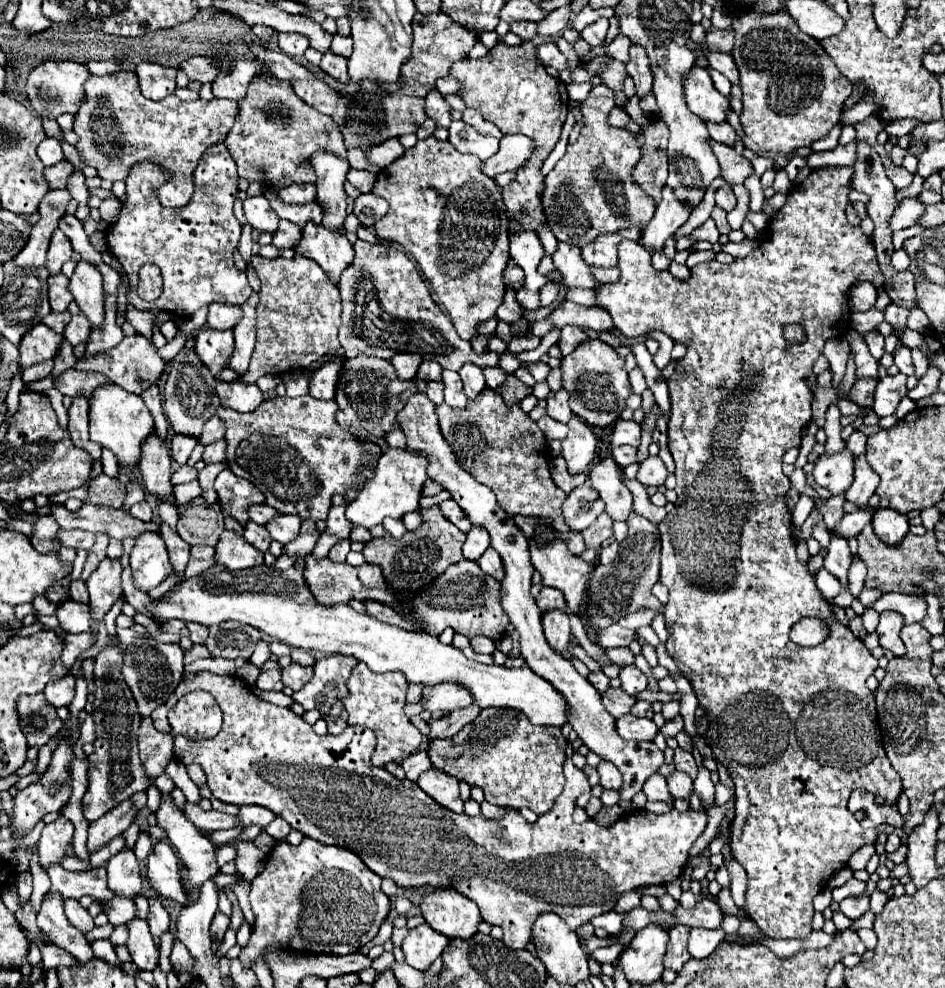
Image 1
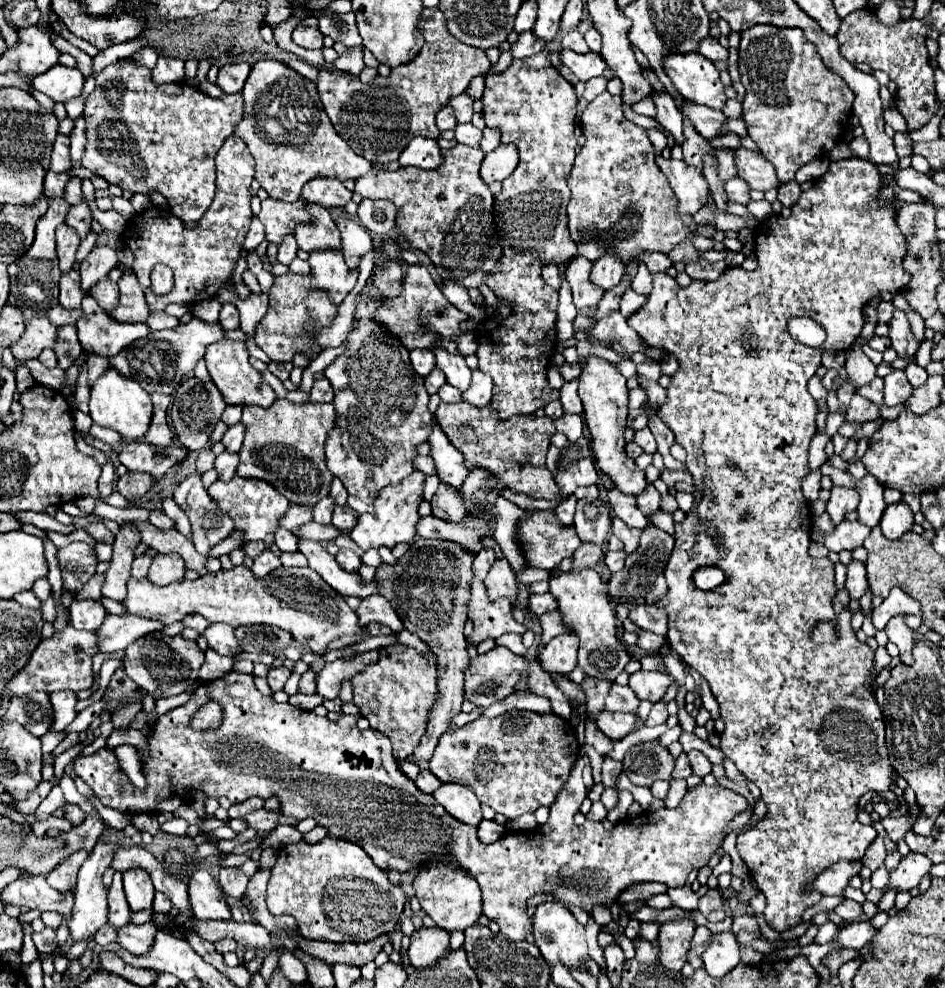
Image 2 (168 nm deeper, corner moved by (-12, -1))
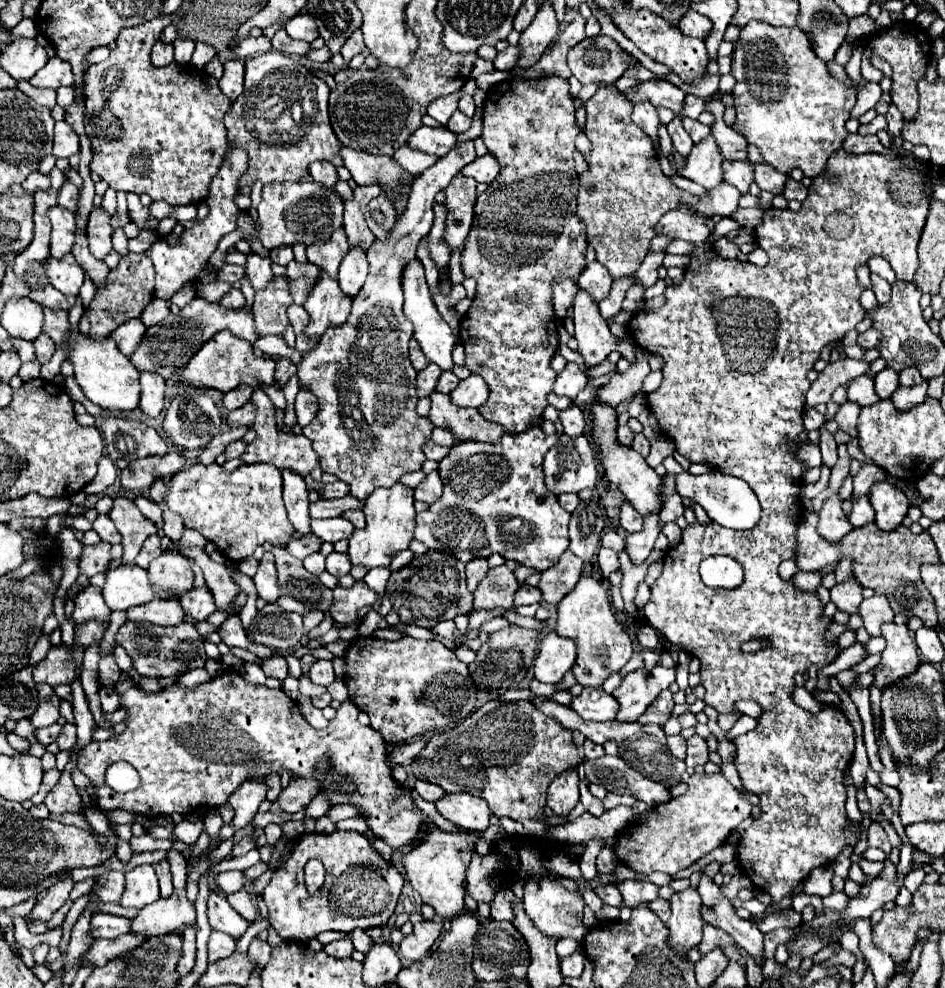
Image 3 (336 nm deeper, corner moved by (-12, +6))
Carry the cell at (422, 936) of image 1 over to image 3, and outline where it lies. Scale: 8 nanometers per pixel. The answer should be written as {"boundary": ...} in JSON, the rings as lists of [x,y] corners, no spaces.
{"boundary":[[[423,920],[423,922],[415,924],[413,932],[401,940],[399,950],[401,950],[401,954],[407,960],[417,962],[429,952],[429,948],[435,944],[435,940],[441,936],[441,932],[443,932],[443,924],[441,922]]]}

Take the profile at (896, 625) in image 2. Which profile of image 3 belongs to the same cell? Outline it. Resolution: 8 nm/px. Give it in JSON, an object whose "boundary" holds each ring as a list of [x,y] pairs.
{"boundary":[[[887,622],[883,624],[881,634],[887,640],[887,648],[883,650],[881,662],[877,666],[875,684],[879,688],[883,688],[885,684],[893,684],[893,680],[899,680],[901,676],[913,674],[919,664],[913,634],[905,624],[899,626],[895,622]]]}

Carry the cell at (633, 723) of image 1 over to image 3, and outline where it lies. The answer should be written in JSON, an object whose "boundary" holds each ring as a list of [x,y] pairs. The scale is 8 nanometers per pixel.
{"boundary":[[[601,686],[599,688],[583,688],[581,696],[573,698],[571,708],[583,718],[583,720],[593,720],[593,722],[611,722],[617,718],[617,700],[607,694]]]}

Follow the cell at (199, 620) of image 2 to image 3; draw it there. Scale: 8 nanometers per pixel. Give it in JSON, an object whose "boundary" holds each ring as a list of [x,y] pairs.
{"boundary":[[[193,588],[189,592],[185,592],[181,598],[179,598],[181,606],[183,606],[183,612],[187,616],[191,616],[195,622],[203,622],[207,620],[209,614],[215,612],[215,600],[213,600],[213,594],[207,590],[207,588]]]}

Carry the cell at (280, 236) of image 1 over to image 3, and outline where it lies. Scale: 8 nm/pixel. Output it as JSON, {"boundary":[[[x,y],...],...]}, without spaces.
{"boundary":[[[281,246],[281,248],[271,250],[271,262],[287,266],[291,260],[293,260],[293,250],[289,246]]]}

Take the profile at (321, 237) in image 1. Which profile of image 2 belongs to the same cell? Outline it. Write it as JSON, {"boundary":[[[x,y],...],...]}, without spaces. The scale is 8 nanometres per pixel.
{"boundary":[[[313,251],[309,255],[309,265],[313,289],[325,289],[335,307],[339,307],[357,285],[357,271],[347,269],[341,251]]]}

